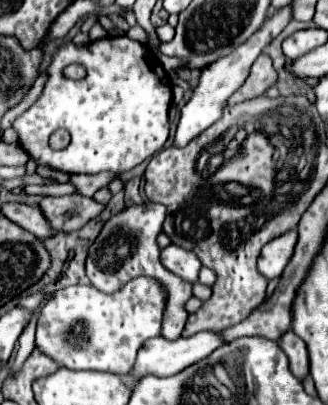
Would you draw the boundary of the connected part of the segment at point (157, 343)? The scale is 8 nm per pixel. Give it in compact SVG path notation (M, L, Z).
M202 331L198 335L192 335L188 339L180 337L180 339L164 339L164 337L154 337L154 339L148 339L144 345L142 345L142 351L138 351L138 359L136 359L136 365L134 365L134 371L132 371L132 381L138 381L140 377L144 377L146 373L152 373L152 375L158 375L158 377L168 377L168 375L174 375L174 373L180 373L182 369L198 363L200 359L208 357L214 349L222 347L224 345L224 339L222 339L222 333L210 333L210 331Z

